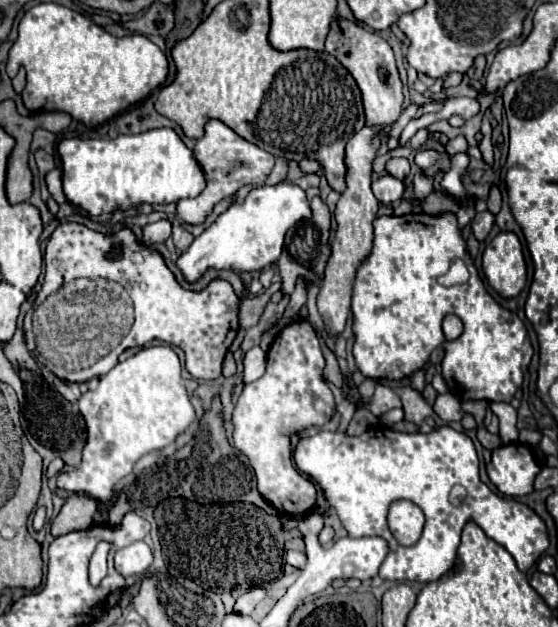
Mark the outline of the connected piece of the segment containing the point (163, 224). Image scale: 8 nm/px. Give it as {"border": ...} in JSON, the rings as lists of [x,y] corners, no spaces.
{"border":[[[160,219],[156,223],[150,223],[144,227],[144,245],[166,241],[172,235],[172,223],[168,219]]]}

